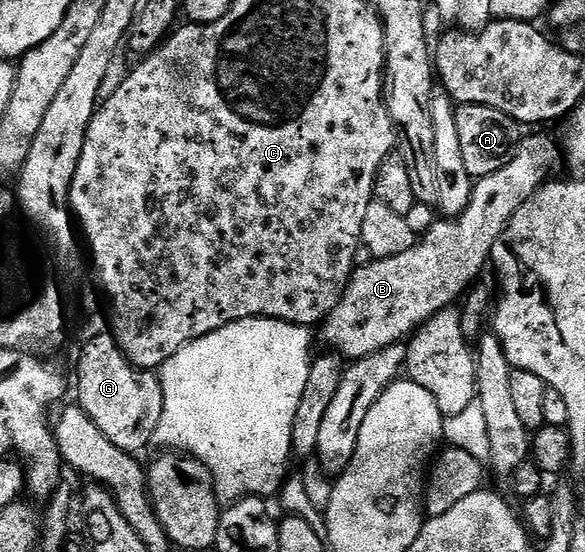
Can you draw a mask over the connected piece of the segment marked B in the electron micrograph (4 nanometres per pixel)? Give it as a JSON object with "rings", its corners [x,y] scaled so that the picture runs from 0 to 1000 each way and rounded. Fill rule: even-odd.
{"rings":[[[897,243],[865,301],[851,306],[851,313],[838,313],[809,330],[807,355],[791,386],[778,395],[747,395],[747,404],[735,406],[732,420],[720,424],[701,451],[674,466],[636,469],[624,484],[610,482],[552,582],[554,621],[561,627],[556,630],[579,639],[590,652],[607,654],[646,639],[668,621],[696,616],[730,578],[768,562],[778,551],[773,547],[783,538],[786,542],[822,504],[821,489],[836,482],[844,444],[858,429],[872,393],[879,393],[879,386],[913,357],[920,341],[930,337],[938,322],[937,308],[950,295],[950,281],[954,288],[952,254],[949,259],[937,245]]]}

